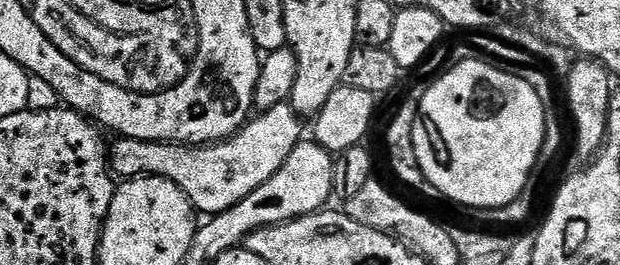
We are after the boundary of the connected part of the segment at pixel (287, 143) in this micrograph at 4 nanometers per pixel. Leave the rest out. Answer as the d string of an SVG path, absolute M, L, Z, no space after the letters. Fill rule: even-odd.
M289 103L258 112L233 136L212 144L175 144L168 140L141 140L123 136L108 148L108 167L115 177L155 176L170 180L190 200L195 213L209 218L236 206L256 186L264 186L303 139L303 121Z

